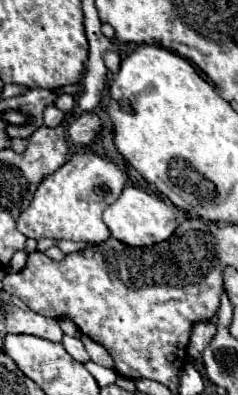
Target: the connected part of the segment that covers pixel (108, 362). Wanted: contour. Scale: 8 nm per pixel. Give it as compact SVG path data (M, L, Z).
M80 335L80 339L82 339L82 343L84 343L84 347L86 347L86 351L88 351L88 355L90 355L90 359L92 359L94 363L114 369L114 367L112 367L112 357L108 355L108 351L106 351L100 343L92 341L92 339L86 337L86 335Z

